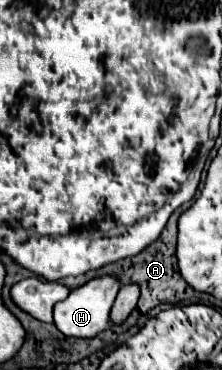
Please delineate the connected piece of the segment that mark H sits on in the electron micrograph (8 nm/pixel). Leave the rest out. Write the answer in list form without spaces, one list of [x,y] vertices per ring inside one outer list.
[[[100,276],[86,282],[84,286],[72,290],[66,300],[54,306],[54,326],[64,336],[70,336],[70,338],[94,338],[98,332],[110,326],[108,316],[118,290],[120,290],[120,282],[114,276]]]

